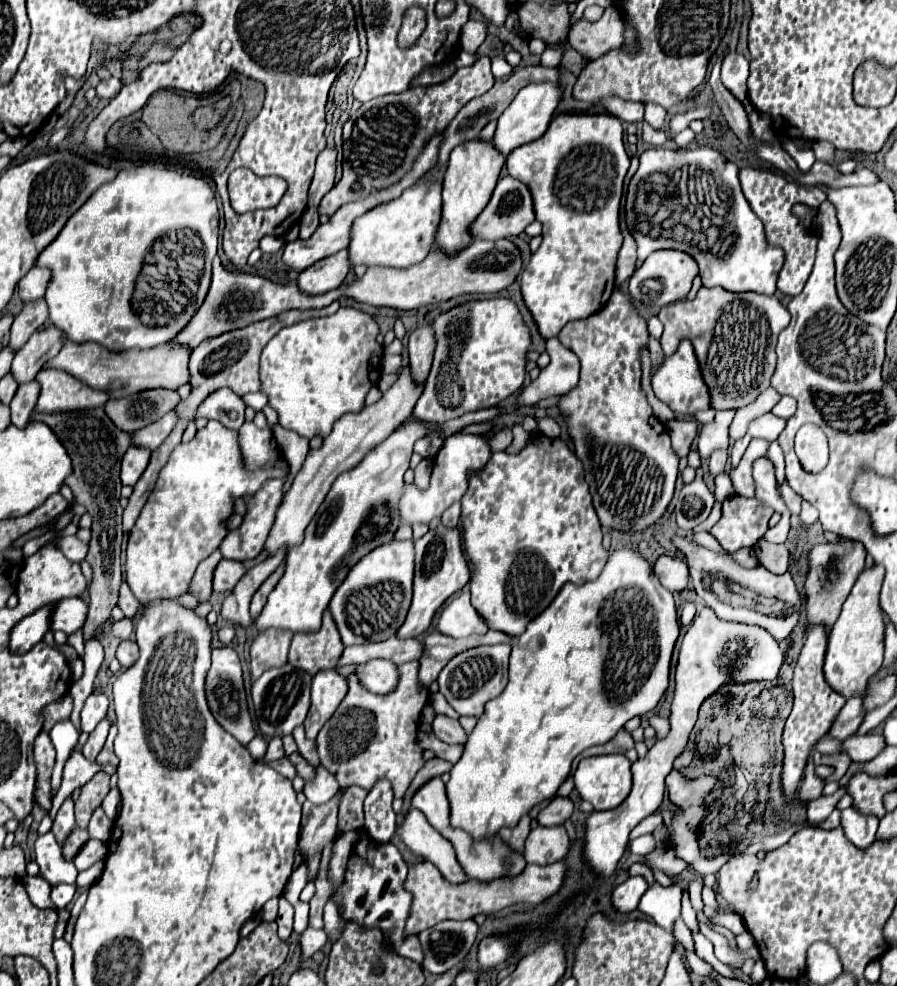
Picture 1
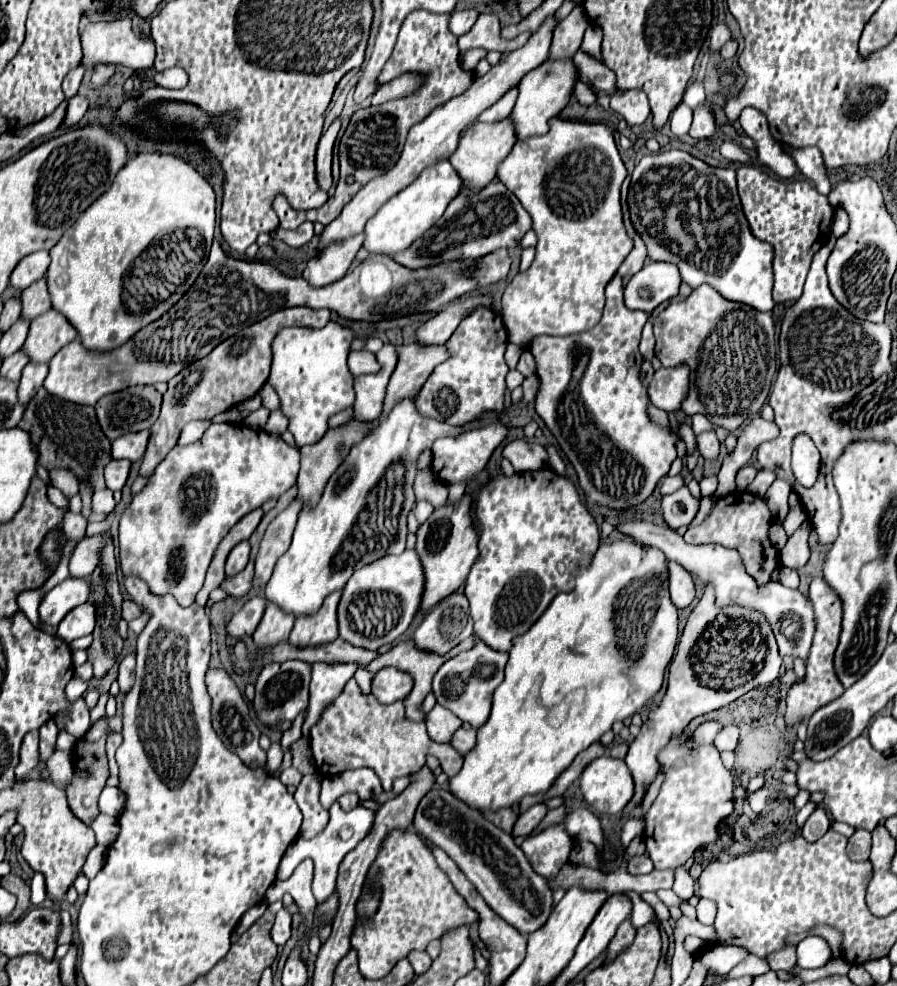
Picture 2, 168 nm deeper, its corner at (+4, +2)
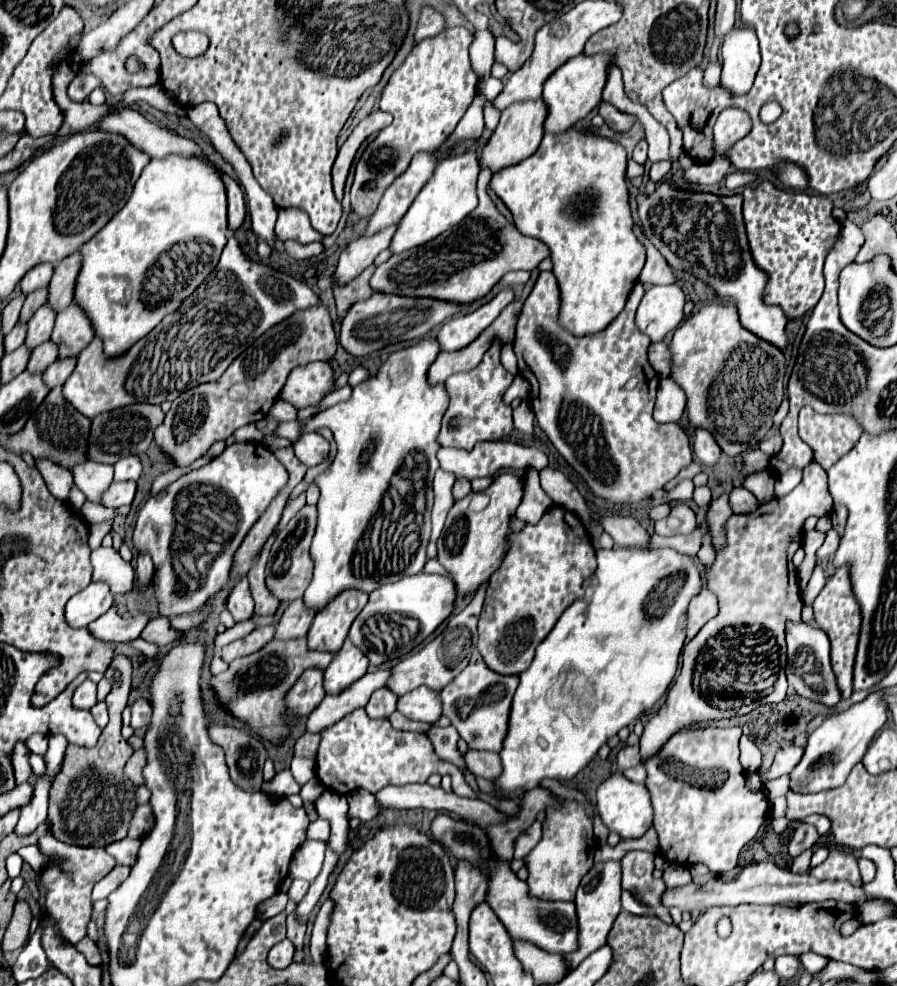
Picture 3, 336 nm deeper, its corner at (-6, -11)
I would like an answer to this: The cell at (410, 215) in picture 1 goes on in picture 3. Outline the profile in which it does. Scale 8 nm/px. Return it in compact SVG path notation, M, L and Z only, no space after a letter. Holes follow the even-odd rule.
M473 149L465 151L463 155L441 161L437 165L431 181L427 181L427 185L419 191L413 205L405 213L405 217L397 223L397 231L389 245L391 255L399 255L407 249L425 245L427 241L439 237L447 229L455 227L461 219L465 219L477 207L477 193L475 193L477 175L479 175L479 161L477 161L477 153Z

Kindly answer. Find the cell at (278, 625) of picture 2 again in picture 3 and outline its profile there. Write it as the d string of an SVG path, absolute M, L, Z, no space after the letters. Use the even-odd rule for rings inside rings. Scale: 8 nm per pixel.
M295 599L287 605L287 609L283 611L279 623L277 623L277 633L275 633L275 639L281 639L281 641L287 641L287 639L299 639L299 637L305 637L309 627L311 627L311 621L315 617L315 609L307 609L303 605L301 599Z

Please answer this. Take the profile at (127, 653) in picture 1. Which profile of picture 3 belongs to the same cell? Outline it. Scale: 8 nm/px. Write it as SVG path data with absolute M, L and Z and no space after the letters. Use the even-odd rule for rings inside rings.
M139 697L139 699L131 705L131 727L133 727L133 729L145 727L145 725L149 725L149 719L151 719L151 705L149 705L147 699Z

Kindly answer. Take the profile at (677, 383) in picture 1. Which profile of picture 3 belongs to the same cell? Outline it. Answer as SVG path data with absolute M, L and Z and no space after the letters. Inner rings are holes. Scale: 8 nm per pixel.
M661 379L657 389L657 403L655 403L655 421L659 423L677 423L685 411L685 393L683 389L671 379Z

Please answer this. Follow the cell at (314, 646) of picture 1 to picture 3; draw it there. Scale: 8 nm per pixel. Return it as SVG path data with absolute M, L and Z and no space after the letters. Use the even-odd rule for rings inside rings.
M343 591L325 609L321 609L307 633L307 645L315 651L337 653L347 639L353 619L361 613L367 603L363 591Z

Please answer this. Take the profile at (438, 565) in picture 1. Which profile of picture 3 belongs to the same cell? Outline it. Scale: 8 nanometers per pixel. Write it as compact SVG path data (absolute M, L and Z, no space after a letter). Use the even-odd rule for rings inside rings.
M503 473L495 477L491 487L487 489L489 505L479 513L469 513L467 505L471 501L471 495L467 495L461 501L455 501L451 507L443 533L437 541L437 561L447 569L449 577L455 583L457 597L465 597L469 593L475 593L483 583L489 581L491 573L497 571L501 565L503 551L507 549L505 537L511 531L509 529L509 517L515 513L517 505L523 497L523 483L513 473Z

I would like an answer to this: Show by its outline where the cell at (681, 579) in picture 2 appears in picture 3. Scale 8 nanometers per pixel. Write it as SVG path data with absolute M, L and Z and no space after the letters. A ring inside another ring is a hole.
M703 587L699 595L695 595L689 603L689 611L687 611L687 637L693 639L699 629L717 615L717 597Z

